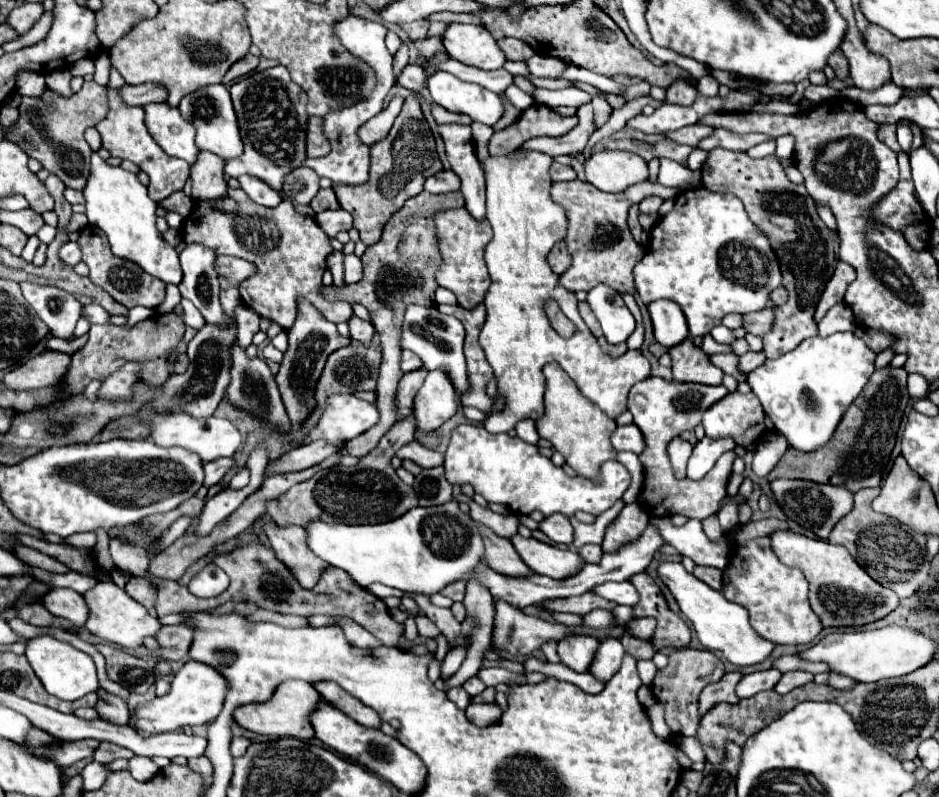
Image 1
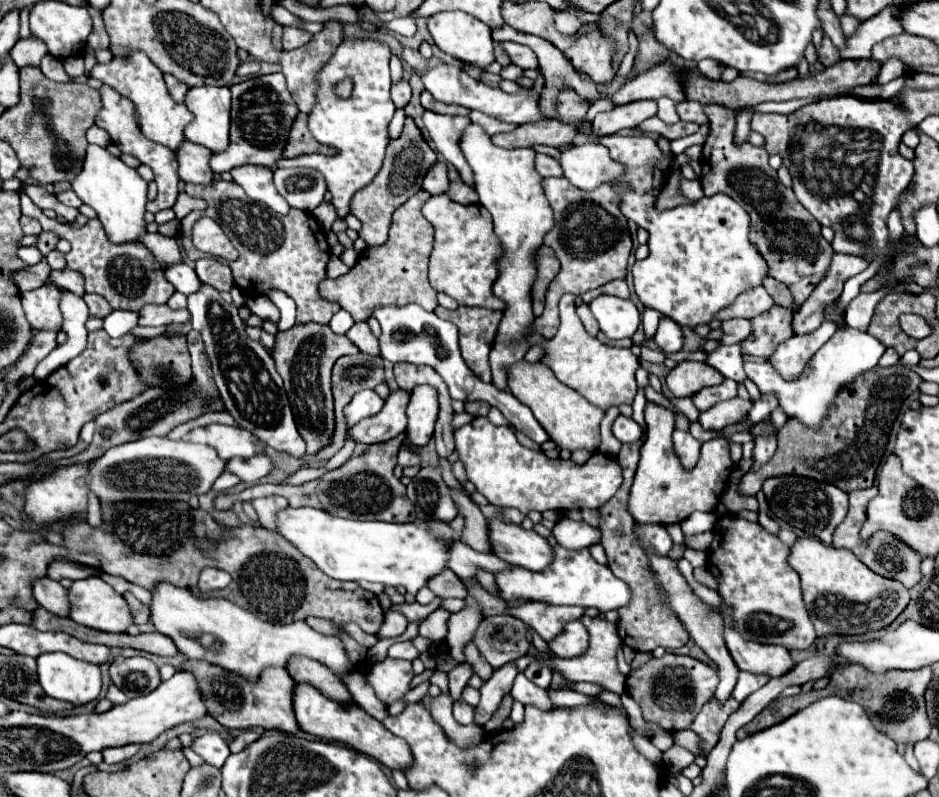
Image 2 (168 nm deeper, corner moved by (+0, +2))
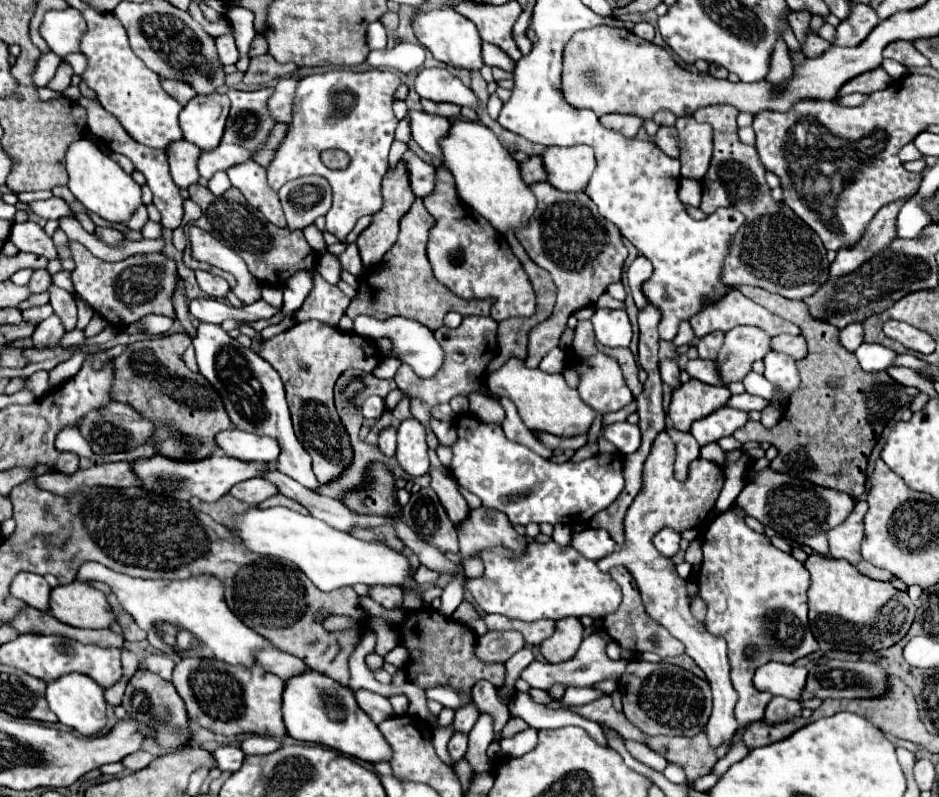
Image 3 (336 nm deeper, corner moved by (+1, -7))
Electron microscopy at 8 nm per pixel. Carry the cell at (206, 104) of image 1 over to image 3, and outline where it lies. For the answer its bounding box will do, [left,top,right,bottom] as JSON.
[180,93,230,151]

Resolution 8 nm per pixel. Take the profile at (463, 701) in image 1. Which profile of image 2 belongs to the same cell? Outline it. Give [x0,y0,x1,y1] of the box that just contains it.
[453,700,475,724]

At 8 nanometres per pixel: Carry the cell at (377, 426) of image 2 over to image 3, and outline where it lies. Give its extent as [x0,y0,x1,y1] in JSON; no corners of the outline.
[378,429,396,457]

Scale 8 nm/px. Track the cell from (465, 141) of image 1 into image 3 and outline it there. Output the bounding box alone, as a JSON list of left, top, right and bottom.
[408,111,450,157]

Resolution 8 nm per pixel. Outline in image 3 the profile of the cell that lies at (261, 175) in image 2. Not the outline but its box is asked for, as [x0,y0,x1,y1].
[228,161,286,227]

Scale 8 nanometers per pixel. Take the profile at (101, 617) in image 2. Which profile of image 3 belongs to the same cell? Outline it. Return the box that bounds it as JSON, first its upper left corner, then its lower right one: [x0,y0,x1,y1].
[50,581,116,629]

